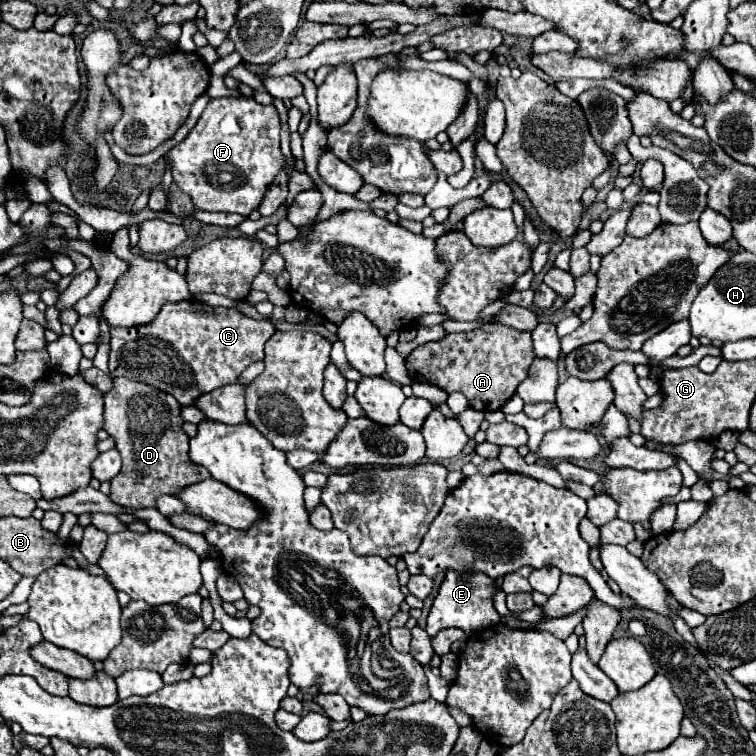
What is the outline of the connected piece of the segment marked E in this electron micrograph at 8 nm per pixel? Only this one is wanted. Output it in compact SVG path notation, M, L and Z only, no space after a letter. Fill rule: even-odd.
M447 569L445 571L445 579L439 587L437 597L433 599L433 607L429 611L427 617L427 627L425 631L435 637L435 633L439 633L441 629L447 627L457 627L461 631L465 631L467 635L479 631L479 629L487 629L491 625L497 625L501 621L499 613L493 607L493 597L499 591L499 587L495 585L495 579L491 579L489 575L485 575L483 571L455 571L455 569Z

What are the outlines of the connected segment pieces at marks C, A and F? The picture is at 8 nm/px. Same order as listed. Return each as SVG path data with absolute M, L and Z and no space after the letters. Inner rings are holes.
M197 299L167 303L151 325L143 325L139 329L111 329L109 369L113 377L121 375L133 381L149 383L165 393L171 393L181 405L195 405L201 395L235 383L245 367L253 361L261 361L263 345L273 333L275 325L271 321L251 319L237 309L211 307Z
M483 323L467 333L447 333L441 341L417 347L407 359L407 373L413 381L433 383L447 393L459 391L477 411L497 411L515 395L519 383L535 359L531 331L507 329L499 323Z
M243 95L211 99L187 139L175 145L173 151L169 151L167 155L173 163L173 179L193 199L197 209L227 211L249 217L251 211L259 207L265 191L273 185L279 171L287 165L279 149L279 131L281 119L277 115L277 109L271 105L259 105L255 99Z

